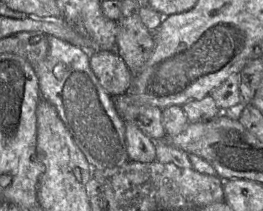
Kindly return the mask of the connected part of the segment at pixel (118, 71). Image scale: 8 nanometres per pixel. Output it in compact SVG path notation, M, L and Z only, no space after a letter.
M99 50L91 53L90 67L101 86L111 96L128 92L132 74L117 51Z

